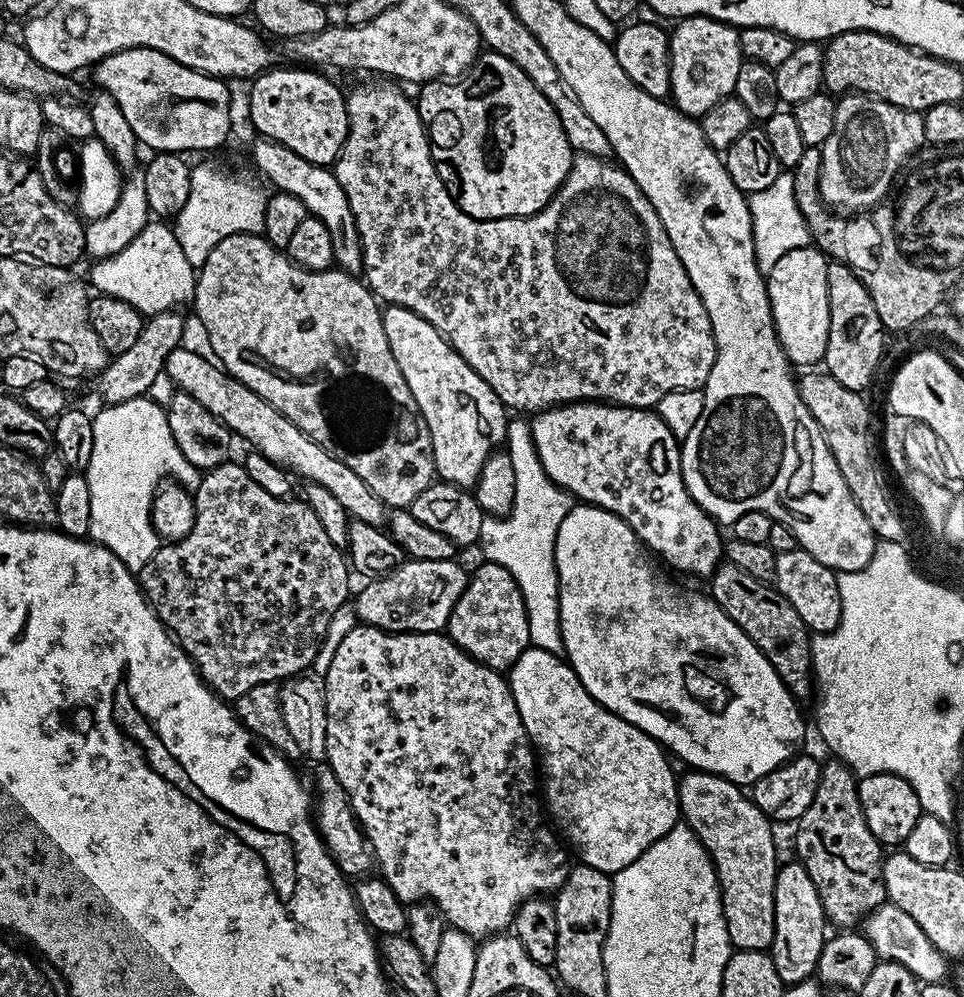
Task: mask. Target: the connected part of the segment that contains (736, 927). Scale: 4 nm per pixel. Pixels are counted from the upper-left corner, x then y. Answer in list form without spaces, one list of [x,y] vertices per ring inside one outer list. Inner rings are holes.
[[[688,770],[678,780],[678,798],[683,823],[702,842],[712,865],[716,867],[716,881],[720,884],[720,901],[724,911],[726,930],[733,949],[741,952],[762,952],[774,942],[774,882],[776,881],[776,840],[772,837],[773,821],[758,810],[741,785],[716,775],[715,772]]]

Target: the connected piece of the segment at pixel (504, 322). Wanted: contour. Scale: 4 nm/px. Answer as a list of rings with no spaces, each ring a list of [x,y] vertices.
[[[380,83],[384,84],[372,84],[369,88],[356,88],[352,93],[347,93],[348,137],[334,165],[336,178],[346,194],[346,202],[349,203],[360,235],[360,249],[364,259],[362,276],[373,296],[385,305],[414,310],[414,314],[426,318],[426,322],[430,322],[430,326],[434,326],[434,330],[446,338],[448,345],[477,372],[482,382],[492,387],[505,409],[517,408],[520,414],[535,414],[546,408],[582,400],[652,410],[662,398],[666,398],[666,394],[678,390],[703,389],[716,361],[716,340],[712,337],[712,323],[706,314],[706,306],[702,306],[702,298],[698,298],[682,262],[678,262],[678,254],[674,254],[674,246],[670,246],[670,238],[654,206],[650,206],[646,194],[642,194],[634,178],[630,178],[623,167],[617,166],[611,159],[577,155],[573,159],[570,174],[564,179],[564,185],[542,210],[532,216],[475,220],[459,208],[436,173],[428,135],[415,103],[410,96],[408,100],[402,89],[395,88],[400,87],[395,83]]]

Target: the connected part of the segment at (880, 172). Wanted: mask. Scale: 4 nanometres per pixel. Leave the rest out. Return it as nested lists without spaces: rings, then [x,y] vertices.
[[[841,95],[836,100],[834,130],[830,138],[826,138],[820,154],[820,193],[824,203],[836,210],[871,210],[877,207],[893,191],[901,175],[900,167],[925,144],[921,113],[890,106],[890,102],[872,96]]]

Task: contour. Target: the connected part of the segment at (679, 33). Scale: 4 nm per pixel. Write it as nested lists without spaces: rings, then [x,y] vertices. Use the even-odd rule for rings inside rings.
[[[686,16],[677,24],[680,25],[671,29],[668,38],[670,100],[679,112],[699,118],[705,116],[710,106],[735,93],[742,63],[740,34],[733,25],[709,16]]]

